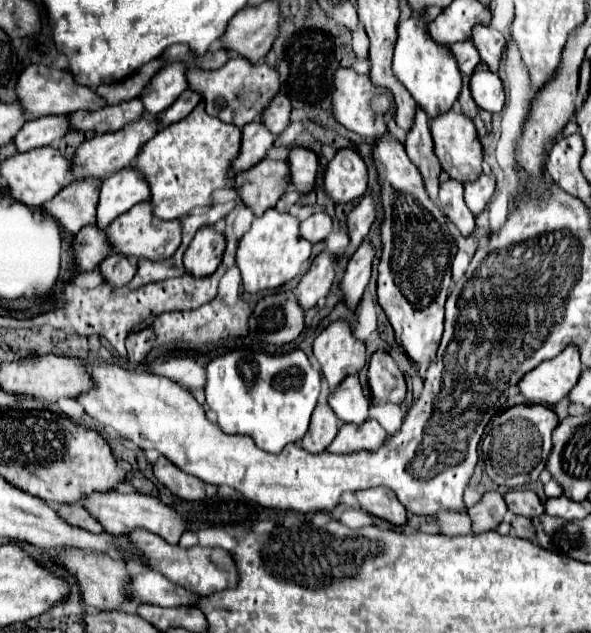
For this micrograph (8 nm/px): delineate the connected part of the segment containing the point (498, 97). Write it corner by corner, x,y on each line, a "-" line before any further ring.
484,63
476,65
476,73
472,73
470,77
470,93
476,105
490,113
498,113
504,107
502,81

